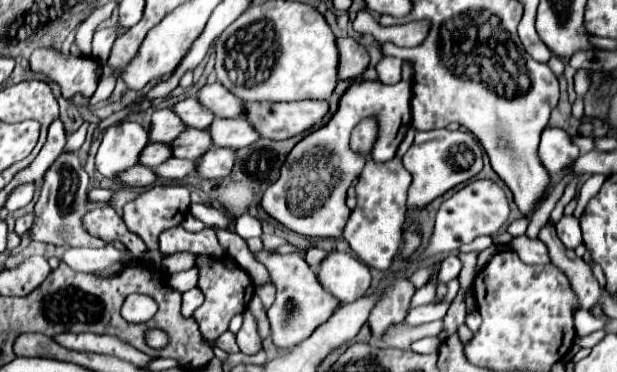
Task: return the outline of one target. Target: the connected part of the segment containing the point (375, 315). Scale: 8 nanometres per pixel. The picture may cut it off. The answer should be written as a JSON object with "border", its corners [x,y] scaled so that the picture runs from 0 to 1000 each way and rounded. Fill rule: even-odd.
{"border":[[[645,750],[632,772],[626,772],[596,858],[606,911],[616,911],[632,874],[655,863],[668,793],[671,772],[661,750]]]}

